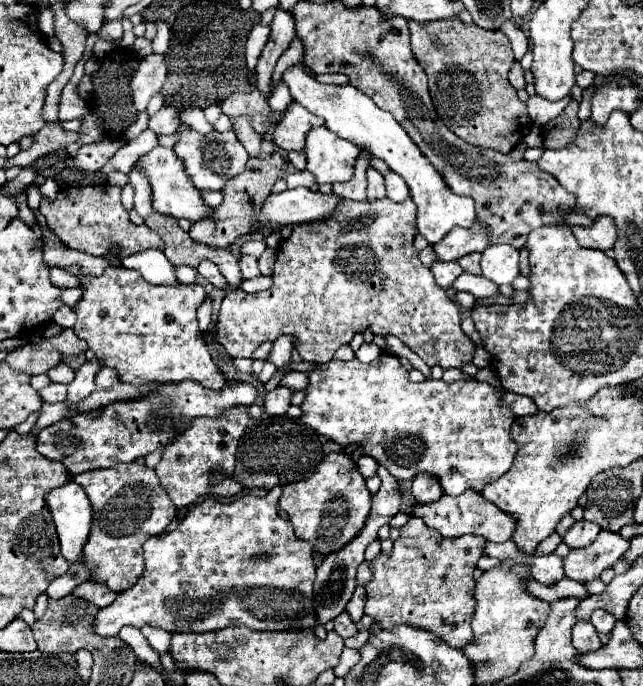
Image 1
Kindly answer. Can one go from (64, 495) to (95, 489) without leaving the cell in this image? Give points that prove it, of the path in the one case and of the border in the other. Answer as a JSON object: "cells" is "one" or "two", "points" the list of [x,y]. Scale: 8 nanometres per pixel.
{"cells":"two","points":[[72,478],[79,486],[83,487],[93,511],[91,531],[89,532],[87,543],[83,546],[82,559],[80,561]]}

